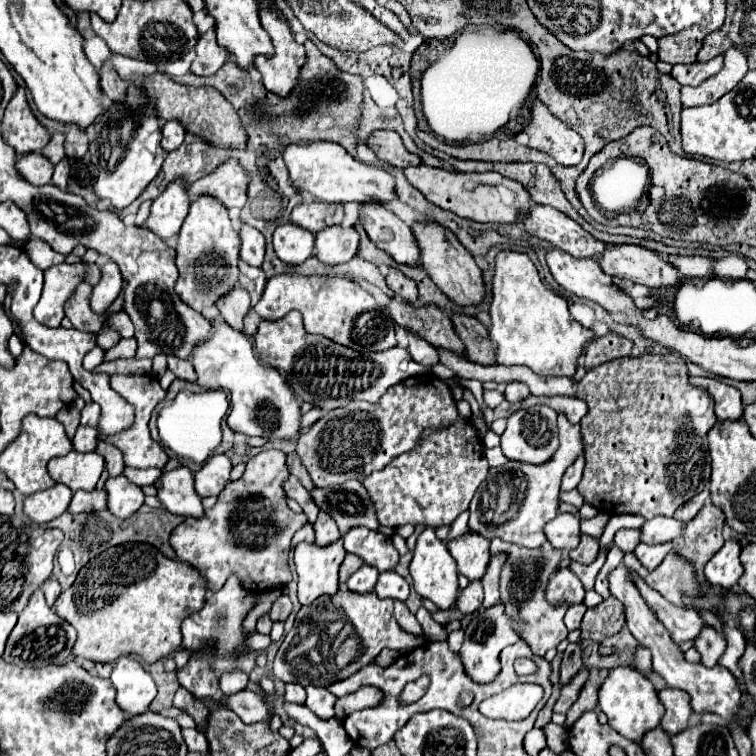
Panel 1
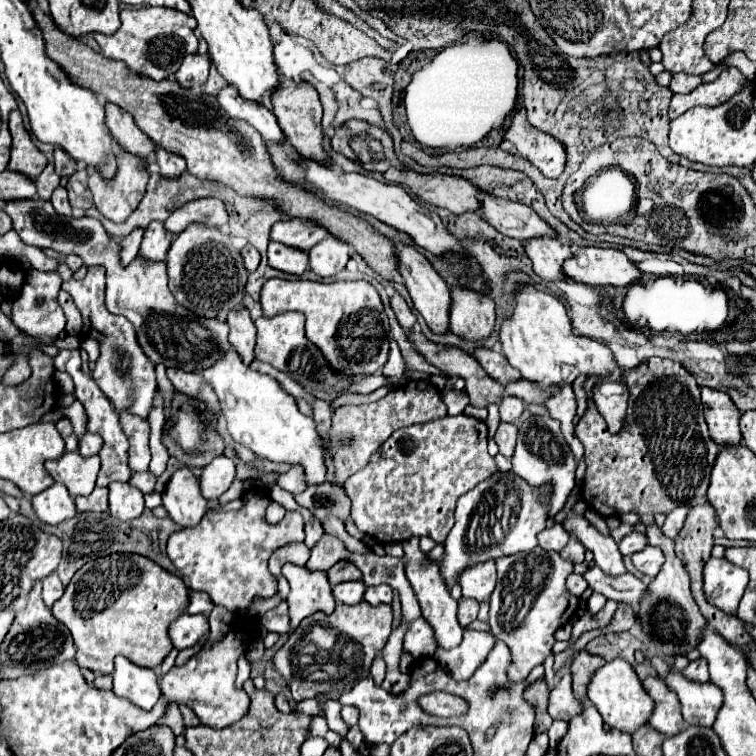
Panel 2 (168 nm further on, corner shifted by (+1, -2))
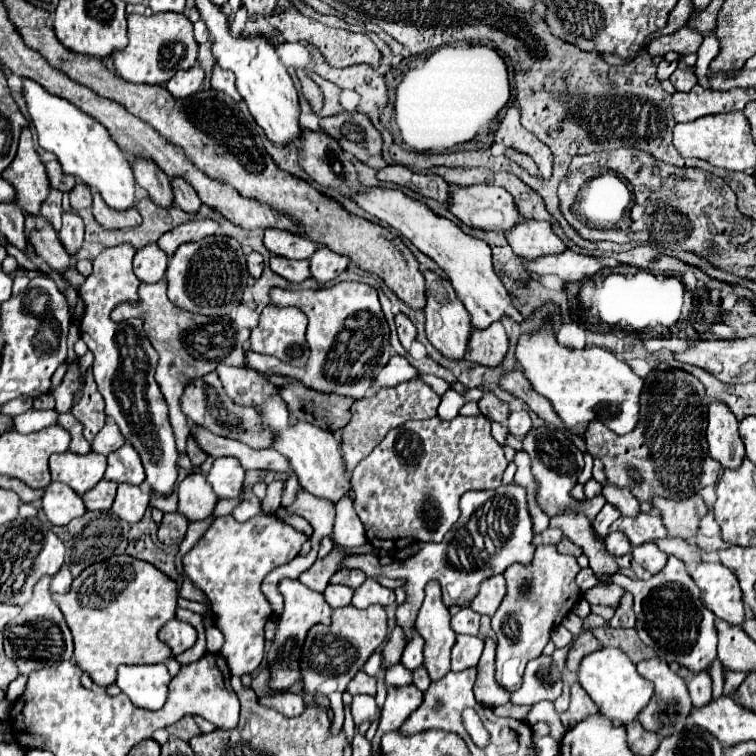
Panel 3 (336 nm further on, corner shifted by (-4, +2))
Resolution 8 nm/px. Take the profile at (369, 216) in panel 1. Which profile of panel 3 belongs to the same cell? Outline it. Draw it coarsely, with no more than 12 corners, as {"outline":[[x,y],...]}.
{"outline":[[426,272],[426,336],[464,360],[472,334],[456,290]]}

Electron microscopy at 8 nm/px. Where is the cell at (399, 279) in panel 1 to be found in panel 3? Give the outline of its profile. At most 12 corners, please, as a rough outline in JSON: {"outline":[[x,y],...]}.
{"outline":[[396,316],[400,344],[410,350],[416,338],[414,324],[404,316]]}

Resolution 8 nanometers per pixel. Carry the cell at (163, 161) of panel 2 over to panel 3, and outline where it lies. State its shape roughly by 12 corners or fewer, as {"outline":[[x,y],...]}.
{"outline":[[174,182],[174,204],[196,214],[202,206],[192,186]]}

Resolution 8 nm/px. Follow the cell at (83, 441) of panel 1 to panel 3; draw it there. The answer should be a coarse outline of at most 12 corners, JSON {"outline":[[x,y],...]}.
{"outline":[[106,424],[92,442],[92,452],[110,454],[126,440],[116,424]]}

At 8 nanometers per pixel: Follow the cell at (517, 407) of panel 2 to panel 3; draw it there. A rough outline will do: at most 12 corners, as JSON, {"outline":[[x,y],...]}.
{"outline":[[526,410],[512,412],[508,430],[516,438],[524,438],[532,428]]}

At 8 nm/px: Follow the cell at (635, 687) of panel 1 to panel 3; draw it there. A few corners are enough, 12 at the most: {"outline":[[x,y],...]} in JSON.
{"outline":[[618,648],[586,654],[576,678],[624,724],[654,694]]}

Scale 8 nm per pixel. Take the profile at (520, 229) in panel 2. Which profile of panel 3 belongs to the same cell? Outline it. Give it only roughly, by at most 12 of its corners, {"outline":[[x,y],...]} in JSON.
{"outline":[[492,184],[454,188],[446,206],[462,224],[506,232],[518,220]]}

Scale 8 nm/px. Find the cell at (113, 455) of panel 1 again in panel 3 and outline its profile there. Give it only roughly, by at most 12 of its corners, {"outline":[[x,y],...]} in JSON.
{"outline":[[176,492],[152,494],[150,506],[166,512],[176,510]]}

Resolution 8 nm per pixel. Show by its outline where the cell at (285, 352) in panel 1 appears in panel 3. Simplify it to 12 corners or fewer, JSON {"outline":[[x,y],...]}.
{"outline":[[268,304],[248,350],[304,366],[300,310]]}

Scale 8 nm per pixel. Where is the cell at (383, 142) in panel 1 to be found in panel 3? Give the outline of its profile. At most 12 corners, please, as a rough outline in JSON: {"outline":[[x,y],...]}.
{"outline":[[366,114],[322,118],[320,128],[360,162],[382,152]]}

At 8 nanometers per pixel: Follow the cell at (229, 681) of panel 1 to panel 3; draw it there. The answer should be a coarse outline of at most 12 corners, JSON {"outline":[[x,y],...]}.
{"outline":[[280,518],[214,520],[184,554],[232,674],[264,658],[260,584],[306,540]]}

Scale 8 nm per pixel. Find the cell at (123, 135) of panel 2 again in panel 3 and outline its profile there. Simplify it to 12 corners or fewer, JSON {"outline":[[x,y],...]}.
{"outline":[[132,162],[138,186],[156,206],[174,204],[170,178],[154,162]]}

